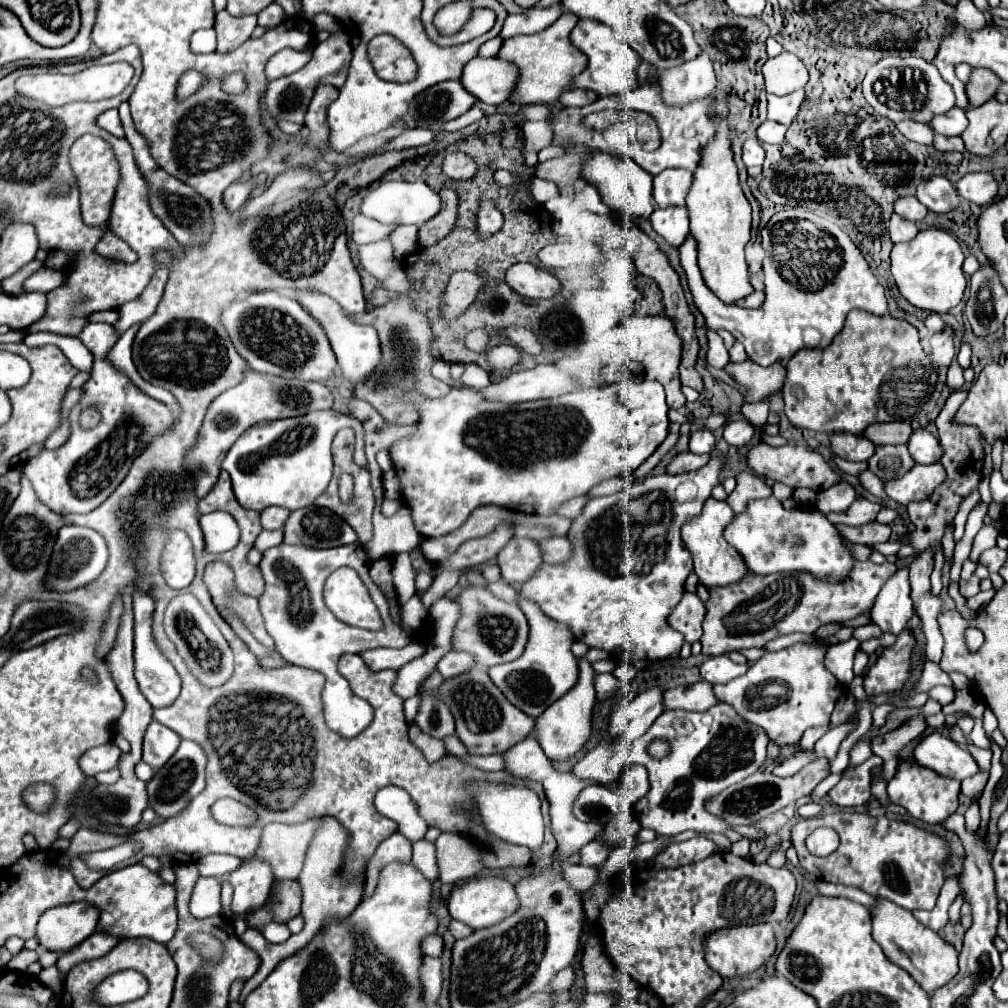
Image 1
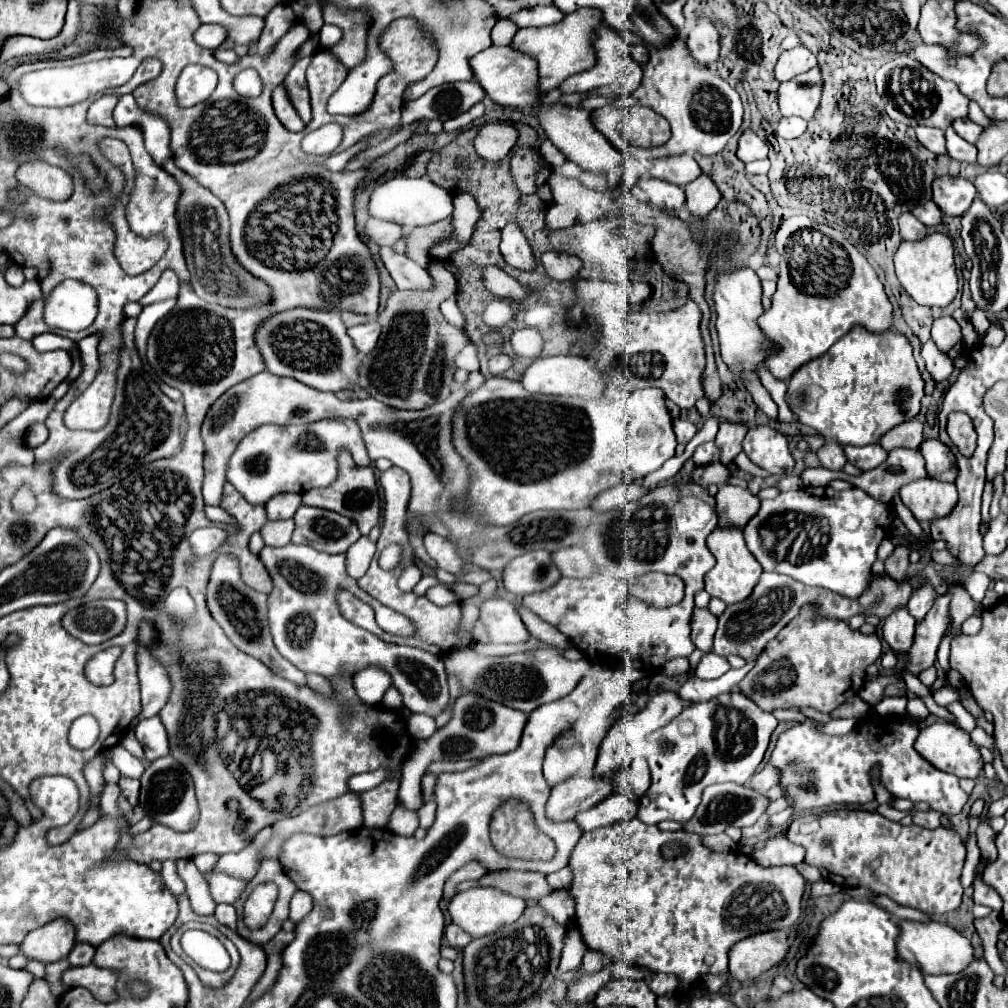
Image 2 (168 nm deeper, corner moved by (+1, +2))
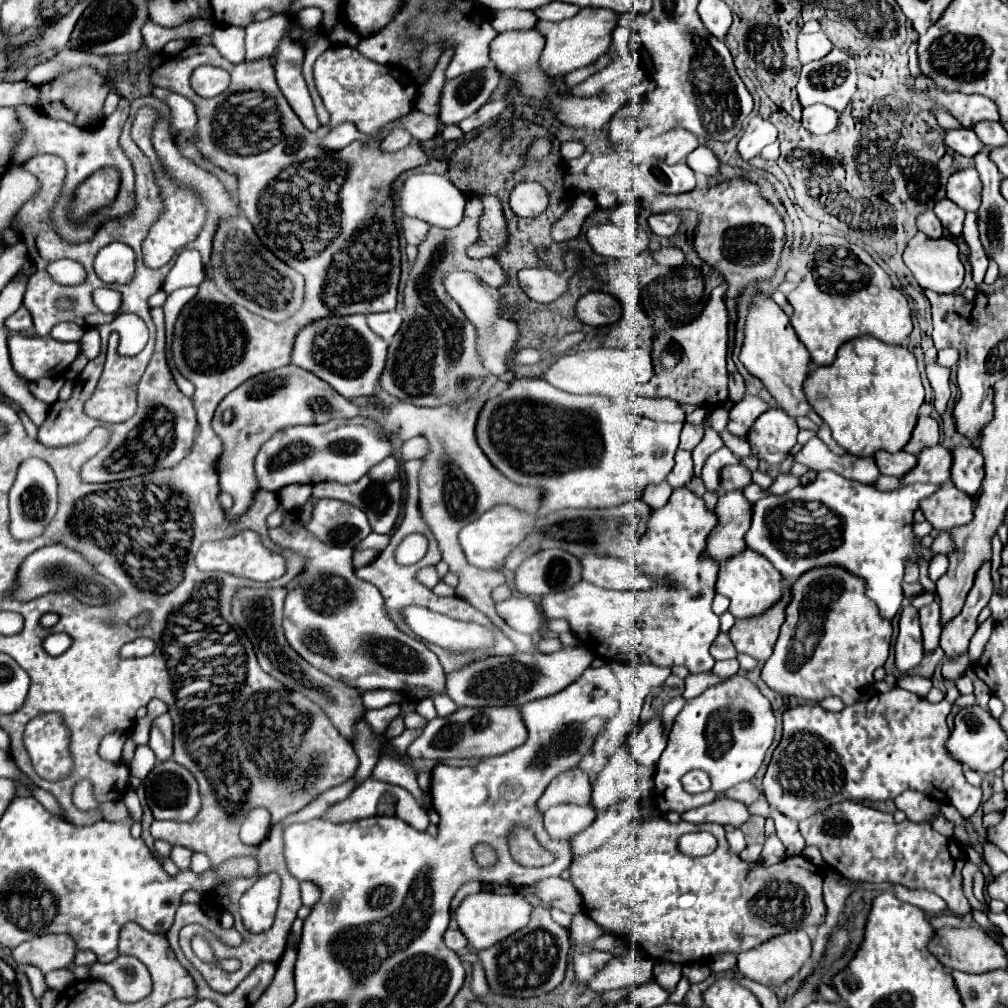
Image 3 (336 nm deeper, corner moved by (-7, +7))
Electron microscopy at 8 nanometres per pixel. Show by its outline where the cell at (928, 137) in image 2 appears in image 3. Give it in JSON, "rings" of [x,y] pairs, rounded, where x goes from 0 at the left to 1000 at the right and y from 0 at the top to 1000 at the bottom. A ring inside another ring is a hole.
{"rings":[[[952,127],[952,129],[938,129],[937,133],[937,143],[940,147],[944,147],[946,151],[964,157],[968,153],[968,149],[972,149],[974,141],[968,137],[968,133],[960,127]]]}

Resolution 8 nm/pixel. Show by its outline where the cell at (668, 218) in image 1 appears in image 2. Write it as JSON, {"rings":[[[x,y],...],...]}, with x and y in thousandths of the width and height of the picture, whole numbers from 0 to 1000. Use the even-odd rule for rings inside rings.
{"rings":[[[645,174],[643,176],[637,176],[633,180],[633,186],[641,191],[643,199],[653,205],[653,207],[675,207],[679,203],[679,188],[677,186],[671,186],[669,182],[659,182],[659,178],[647,178]]]}

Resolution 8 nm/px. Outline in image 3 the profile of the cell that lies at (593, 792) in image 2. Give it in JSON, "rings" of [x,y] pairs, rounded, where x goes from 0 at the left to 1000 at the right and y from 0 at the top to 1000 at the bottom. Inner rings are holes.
{"rings":[[[554,798],[540,806],[540,821],[548,831],[569,831],[591,812],[591,802],[583,798]]]}

